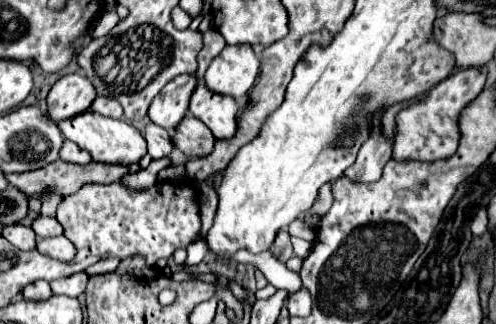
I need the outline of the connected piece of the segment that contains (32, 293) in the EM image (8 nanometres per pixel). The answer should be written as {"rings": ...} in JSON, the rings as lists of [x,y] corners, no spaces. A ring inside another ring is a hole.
{"rings":[[[37,280],[23,290],[23,296],[25,296],[25,300],[47,300],[53,296],[53,292],[49,288],[49,282]]]}

